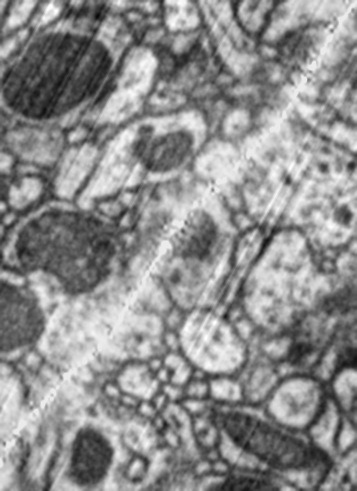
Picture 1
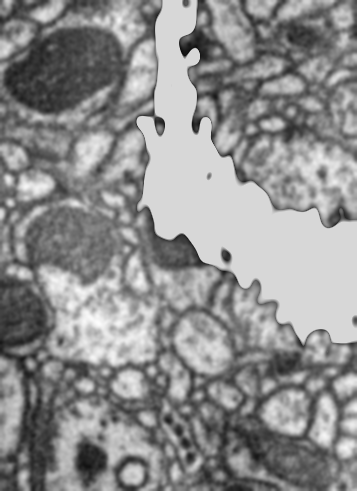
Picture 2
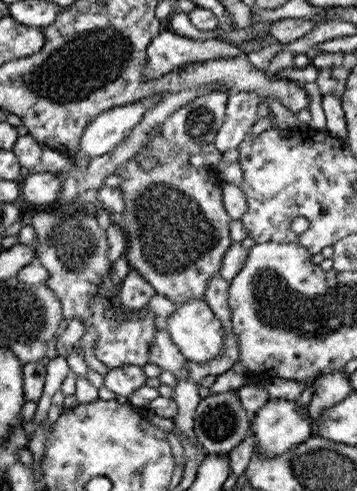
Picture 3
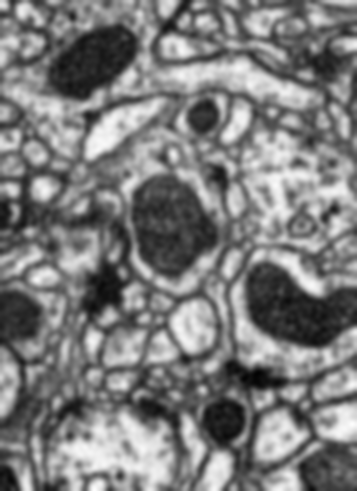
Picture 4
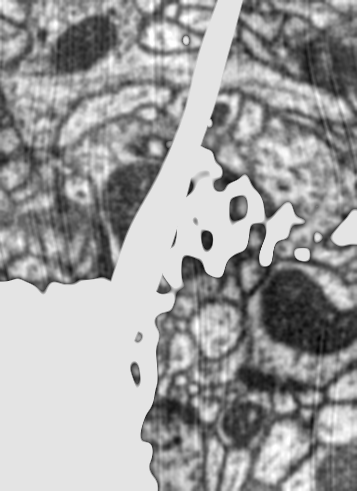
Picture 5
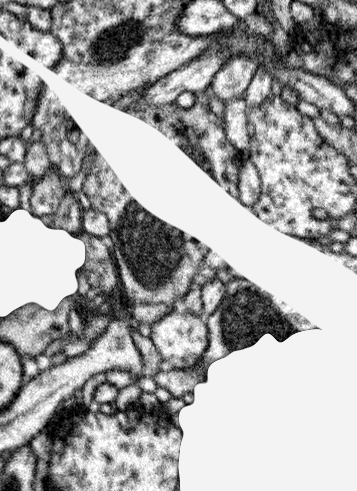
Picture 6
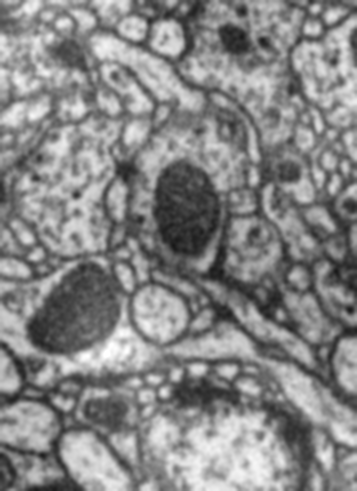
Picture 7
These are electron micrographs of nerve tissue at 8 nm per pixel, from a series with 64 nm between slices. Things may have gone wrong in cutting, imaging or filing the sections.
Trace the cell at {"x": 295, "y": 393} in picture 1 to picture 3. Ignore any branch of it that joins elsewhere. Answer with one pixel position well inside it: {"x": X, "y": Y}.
{"x": 281, "y": 426}

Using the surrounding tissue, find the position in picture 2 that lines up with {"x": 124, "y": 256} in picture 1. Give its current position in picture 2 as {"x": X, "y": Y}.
{"x": 127, "y": 249}

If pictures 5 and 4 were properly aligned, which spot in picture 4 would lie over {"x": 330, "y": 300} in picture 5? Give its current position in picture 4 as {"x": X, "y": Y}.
{"x": 308, "y": 292}

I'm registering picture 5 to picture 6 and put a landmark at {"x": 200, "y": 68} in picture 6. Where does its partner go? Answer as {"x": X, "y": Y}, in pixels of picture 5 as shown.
{"x": 164, "y": 84}

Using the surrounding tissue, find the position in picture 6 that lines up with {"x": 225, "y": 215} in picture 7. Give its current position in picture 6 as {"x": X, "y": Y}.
{"x": 113, "y": 238}

